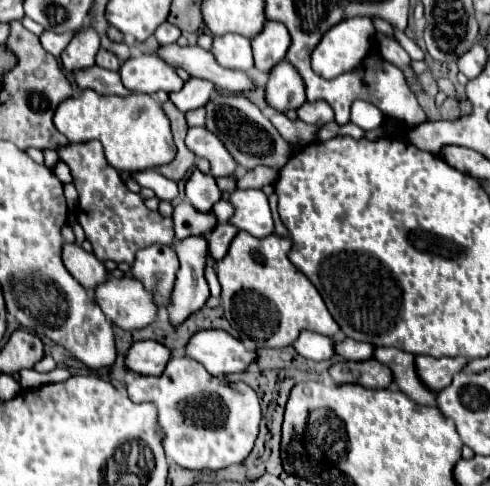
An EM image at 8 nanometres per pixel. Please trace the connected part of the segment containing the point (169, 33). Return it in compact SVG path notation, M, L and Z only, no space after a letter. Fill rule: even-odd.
M163 22L157 30L155 30L155 38L159 44L171 44L177 42L177 38L181 36L181 30L169 22Z

